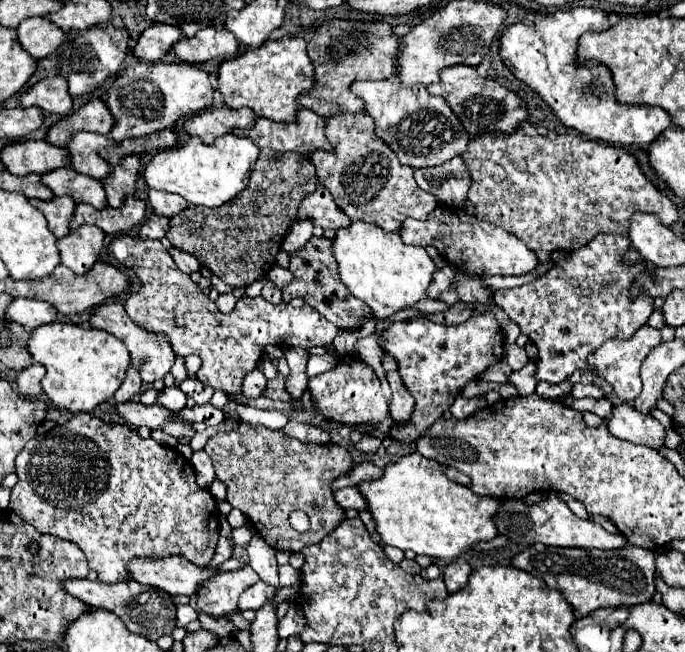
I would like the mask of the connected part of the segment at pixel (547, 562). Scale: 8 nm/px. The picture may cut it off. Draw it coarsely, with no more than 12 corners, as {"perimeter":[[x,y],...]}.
{"perimeter":[[535,543],[513,567],[583,617],[655,593],[655,553]]}

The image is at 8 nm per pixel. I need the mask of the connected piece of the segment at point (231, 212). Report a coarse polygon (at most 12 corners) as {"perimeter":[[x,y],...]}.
{"perimeter":[[261,149],[243,193],[187,207],[167,239],[231,287],[275,267],[303,195],[301,153]]}

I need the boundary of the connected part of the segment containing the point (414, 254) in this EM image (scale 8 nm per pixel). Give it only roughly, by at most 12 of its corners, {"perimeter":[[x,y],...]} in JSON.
{"perimeter":[[351,221],[333,257],[375,313],[333,340],[340,356],[425,297],[435,263],[397,233]]}

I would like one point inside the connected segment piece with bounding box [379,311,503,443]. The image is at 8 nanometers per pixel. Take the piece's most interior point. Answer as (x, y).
(436, 361)

